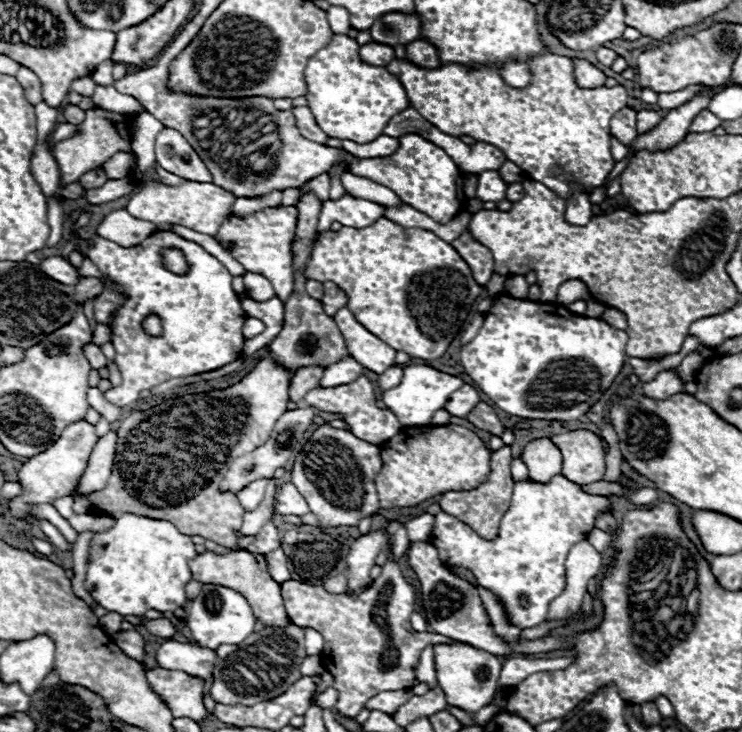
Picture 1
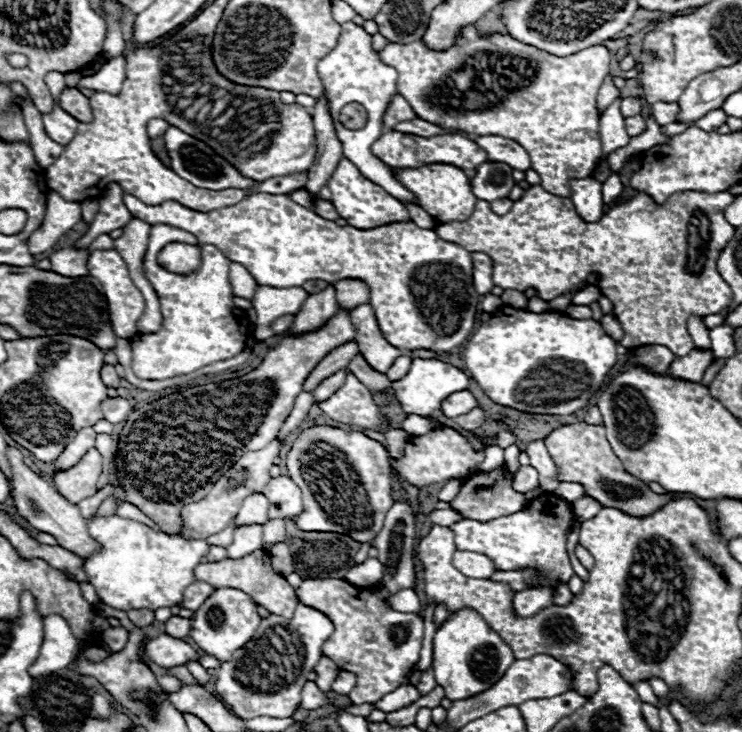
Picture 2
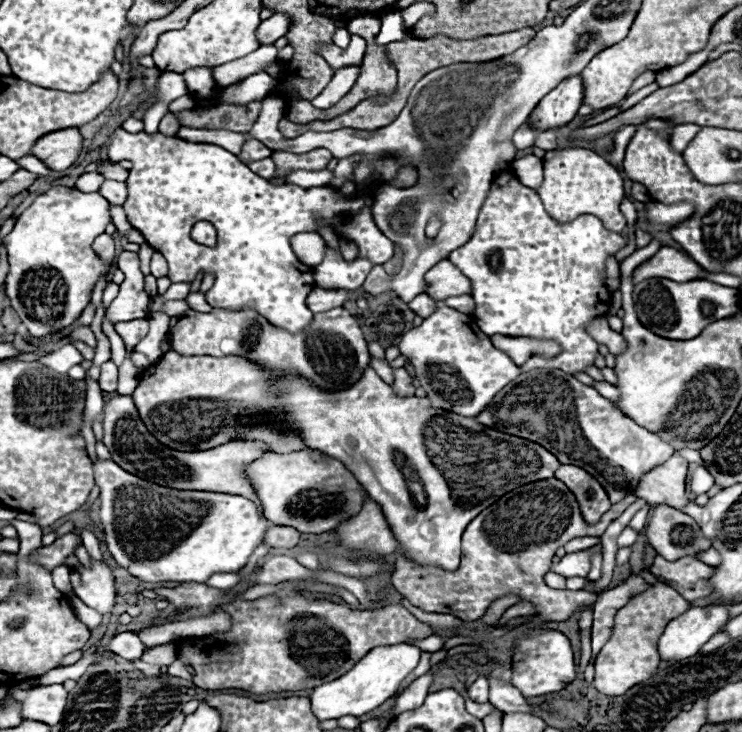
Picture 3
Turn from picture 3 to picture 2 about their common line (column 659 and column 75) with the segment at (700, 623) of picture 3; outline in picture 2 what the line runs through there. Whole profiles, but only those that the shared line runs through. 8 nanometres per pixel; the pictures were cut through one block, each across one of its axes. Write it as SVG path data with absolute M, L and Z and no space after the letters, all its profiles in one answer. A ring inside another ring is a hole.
M58 614L44 618L44 632L46 640L42 642L42 652L38 654L38 660L34 660L34 664L28 668L30 676L34 678L66 668L72 662L72 656L78 652L78 642L72 636L70 626Z

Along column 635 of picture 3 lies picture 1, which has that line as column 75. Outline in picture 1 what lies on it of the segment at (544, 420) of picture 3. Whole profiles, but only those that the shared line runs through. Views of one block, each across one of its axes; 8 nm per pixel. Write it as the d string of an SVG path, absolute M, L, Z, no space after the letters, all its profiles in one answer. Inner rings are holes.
M80 420L80 422L66 426L62 430L62 436L50 448L46 448L46 452L40 452L38 456L30 456L16 474L18 484L22 486L22 494L10 500L8 504L10 516L18 520L30 520L34 518L30 504L54 504L54 500L58 498L72 496L96 442L98 442L96 428L90 422Z

